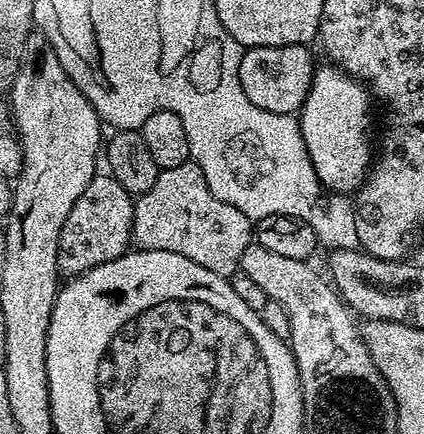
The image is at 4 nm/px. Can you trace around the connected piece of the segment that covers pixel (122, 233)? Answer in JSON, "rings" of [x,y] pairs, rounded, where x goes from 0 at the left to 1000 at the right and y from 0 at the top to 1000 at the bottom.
{"rings":[[[229,406],[182,452],[182,470],[172,470],[172,488],[163,488],[163,507],[153,507],[153,525],[144,525],[139,546],[139,629],[149,636],[196,631],[210,618],[229,618],[229,608],[248,608],[257,599],[276,599],[302,583],[311,565],[309,528],[314,525],[311,447],[276,415],[259,406]]]}

